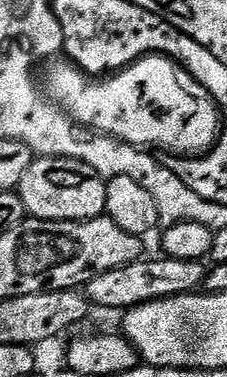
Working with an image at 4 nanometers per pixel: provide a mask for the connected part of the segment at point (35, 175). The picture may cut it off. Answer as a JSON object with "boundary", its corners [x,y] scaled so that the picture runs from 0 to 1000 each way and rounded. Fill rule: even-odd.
{"boundary":[[[260,411],[154,419],[70,499],[119,573],[211,586],[445,581],[467,568],[467,475],[366,422]]]}

